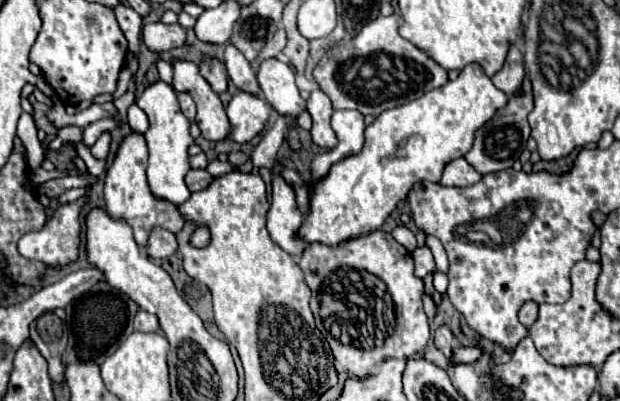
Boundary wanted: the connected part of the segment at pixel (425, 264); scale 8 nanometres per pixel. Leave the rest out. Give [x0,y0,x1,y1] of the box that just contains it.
[412,246,436,278]

